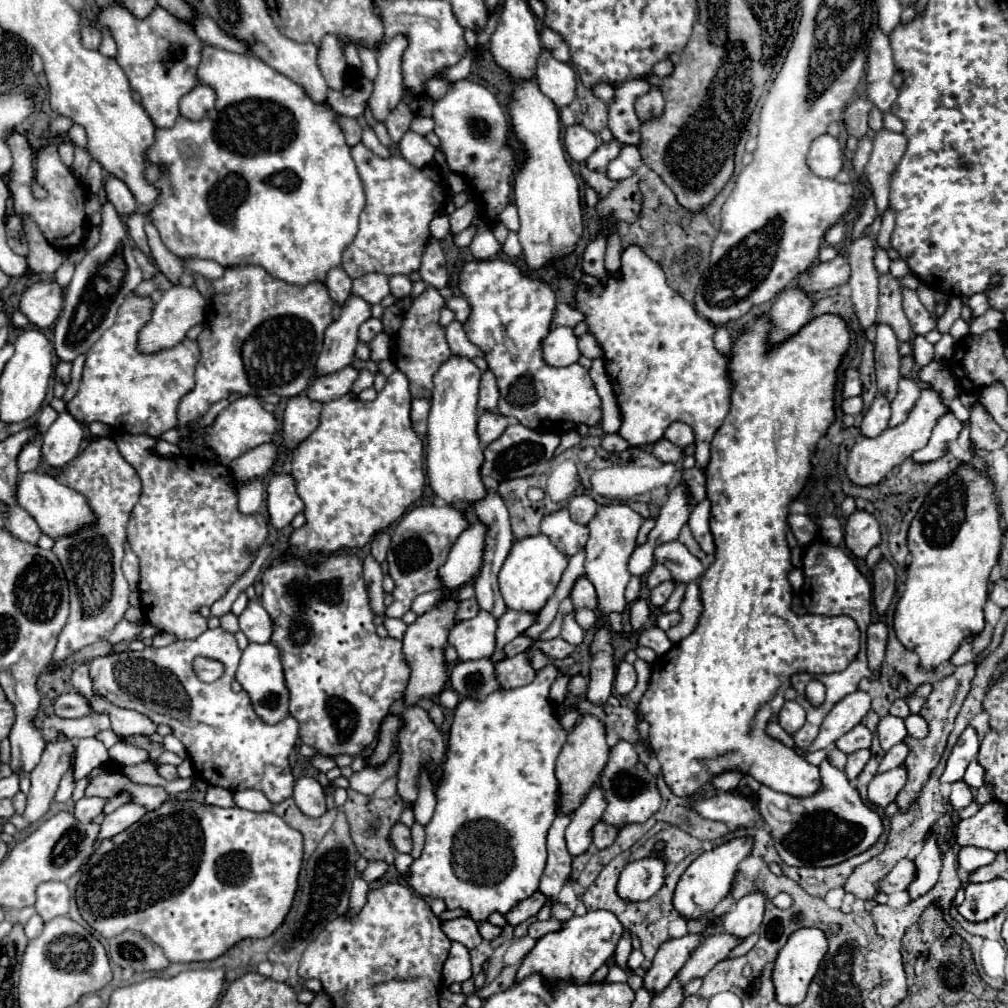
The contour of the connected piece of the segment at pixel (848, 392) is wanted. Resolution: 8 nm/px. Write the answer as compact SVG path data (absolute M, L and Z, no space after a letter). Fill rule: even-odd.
M849 368L845 372L845 384L843 384L843 396L851 398L851 396L859 396L863 392L863 384L861 384L861 374L859 370Z

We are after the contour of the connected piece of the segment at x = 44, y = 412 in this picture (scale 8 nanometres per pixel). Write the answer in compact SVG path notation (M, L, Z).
M43 406L41 408L41 414L39 414L39 418L37 418L37 428L39 428L39 432L43 434L55 420L57 420L57 412L55 412L55 408L51 408L51 406Z

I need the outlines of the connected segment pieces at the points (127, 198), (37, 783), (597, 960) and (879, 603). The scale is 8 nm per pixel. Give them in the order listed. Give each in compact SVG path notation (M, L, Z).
M109 178L109 182L105 184L105 190L107 190L107 198L109 202L113 204L127 204L127 212L135 212L137 204L135 204L135 198L131 194L131 190L125 186L125 182L121 182L119 178Z
M59 734L53 742L47 742L41 762L31 772L31 790L27 794L27 808L23 816L1 820L1 824L11 822L17 830L25 830L29 824L43 818L53 802L59 780L71 766L71 756L75 756L75 744L65 734Z
M605 910L587 912L585 916L573 916L565 922L561 932L545 934L533 950L525 956L515 976L515 982L525 980L531 974L541 974L547 986L557 986L563 980L571 980L575 984L585 984L597 968L601 968L613 954L617 940L621 938L621 922Z
M879 562L873 570L873 604L879 616L885 614L895 594L895 570L889 562Z

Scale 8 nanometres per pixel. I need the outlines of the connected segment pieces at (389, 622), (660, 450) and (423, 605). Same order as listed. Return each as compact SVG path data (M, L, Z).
M385 616L385 622L383 622L383 626L387 628L389 636L391 636L391 638L397 638L397 640L401 640L401 638L403 638L403 634L405 634L405 628L407 628L403 620L397 620L397 618L387 618L387 616Z
M663 438L663 440L659 440L659 442L653 446L653 454L655 454L661 462L679 462L681 456L683 456L683 450Z
M437 589L428 593L424 593L416 597L411 605L411 610L417 615L424 614L431 610L435 604L443 597L445 590Z

